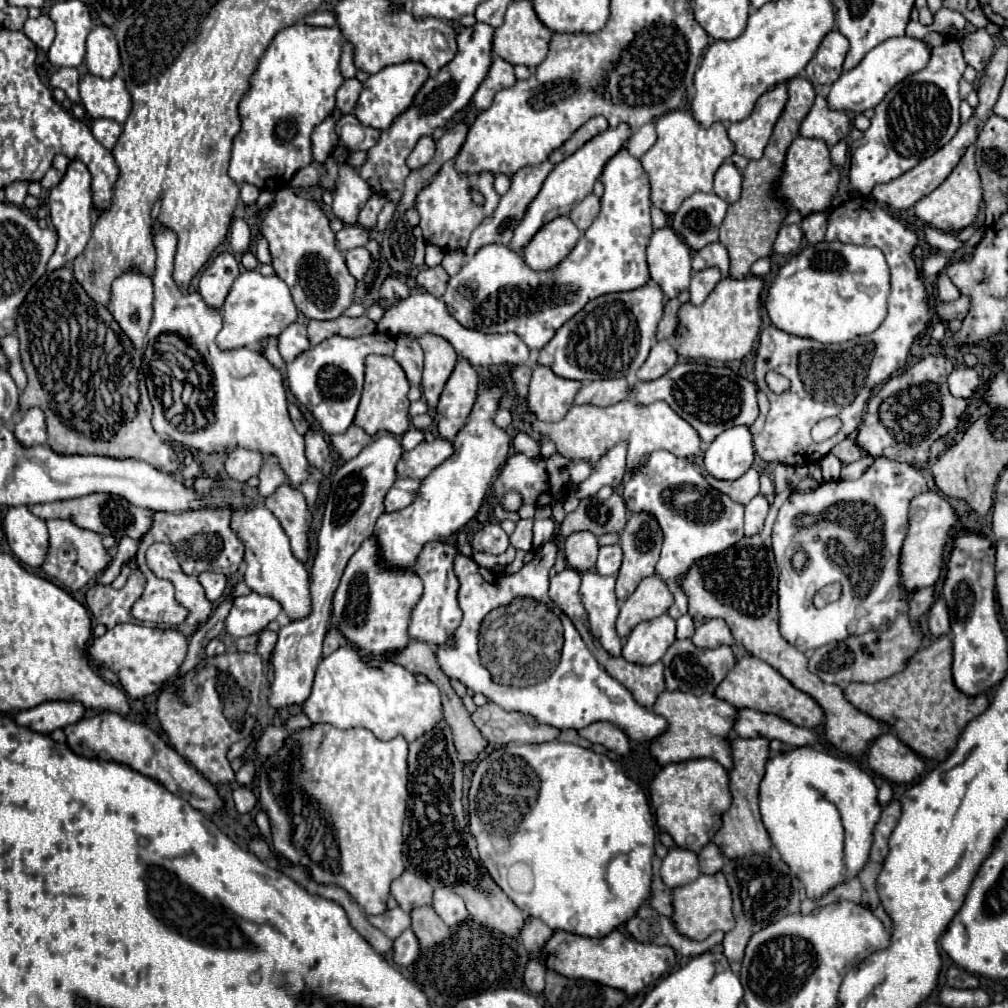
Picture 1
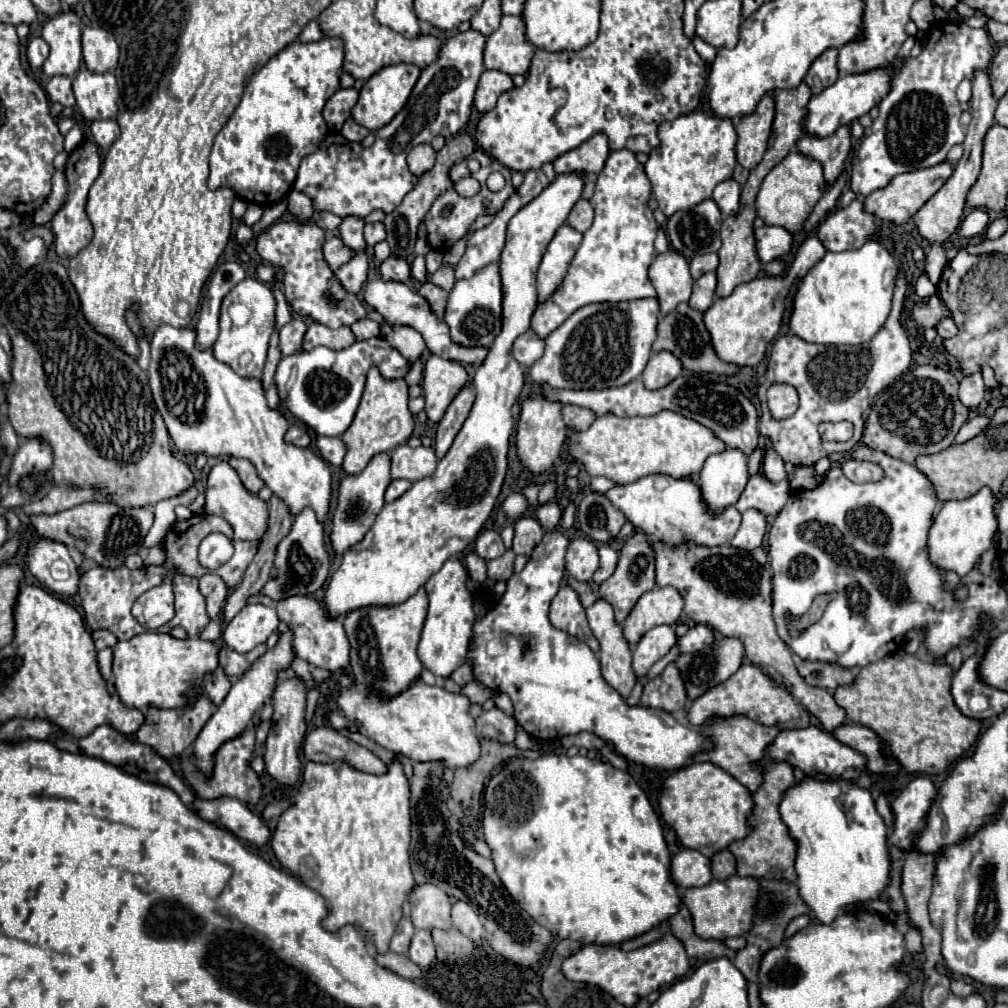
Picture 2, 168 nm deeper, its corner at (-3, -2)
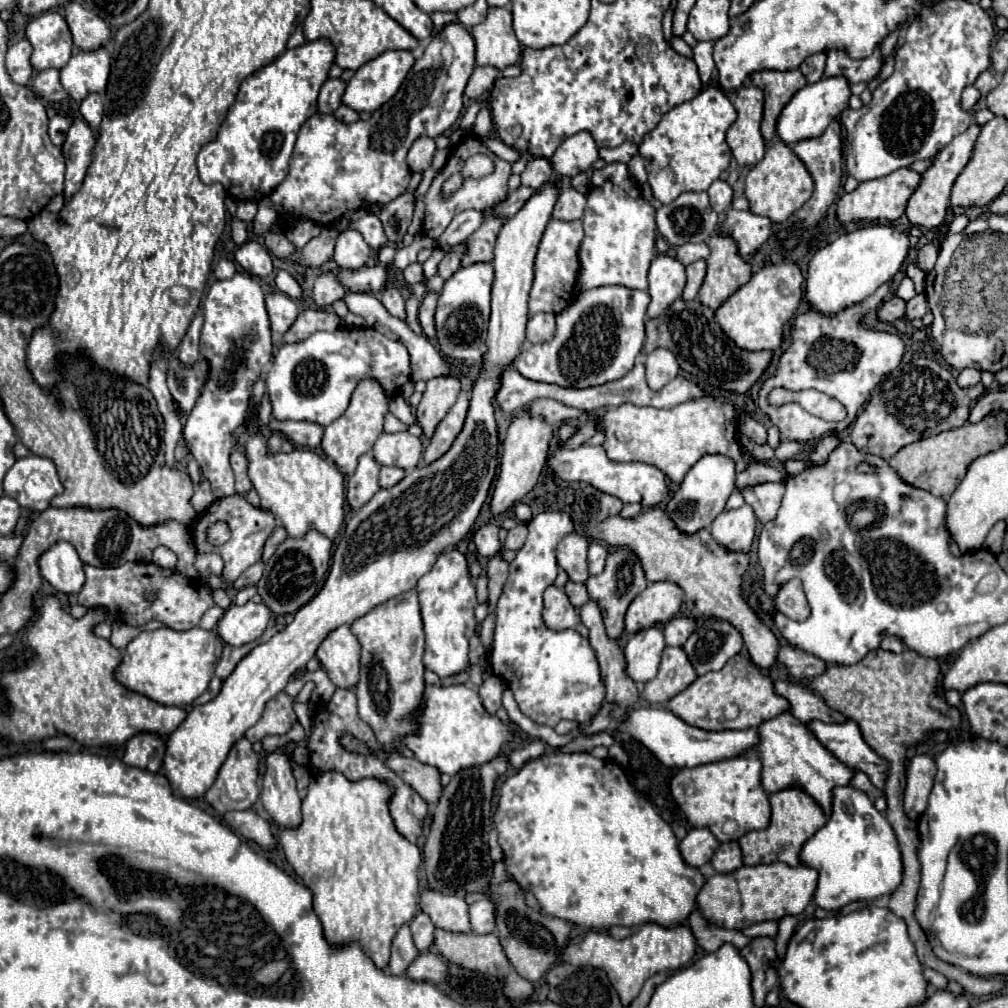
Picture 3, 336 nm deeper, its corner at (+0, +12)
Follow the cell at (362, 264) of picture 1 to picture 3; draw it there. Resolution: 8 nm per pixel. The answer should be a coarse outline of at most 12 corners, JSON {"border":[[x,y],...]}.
{"border":[[324,271],[314,283],[314,301],[328,307],[344,297],[336,271]]}

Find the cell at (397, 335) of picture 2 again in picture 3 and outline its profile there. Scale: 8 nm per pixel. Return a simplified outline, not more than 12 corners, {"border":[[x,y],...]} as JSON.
{"border":[[386,287],[382,305],[398,319],[406,319],[406,307],[396,287]]}

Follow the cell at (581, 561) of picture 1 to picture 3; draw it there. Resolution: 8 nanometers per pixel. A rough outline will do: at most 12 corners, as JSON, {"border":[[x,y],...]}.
{"border":[[570,533],[558,545],[558,565],[572,581],[588,579],[588,539]]}

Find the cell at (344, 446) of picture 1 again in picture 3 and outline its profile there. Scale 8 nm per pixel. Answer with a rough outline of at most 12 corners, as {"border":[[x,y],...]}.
{"border":[[276,421],[270,427],[296,445],[318,449],[324,427],[308,421]]}

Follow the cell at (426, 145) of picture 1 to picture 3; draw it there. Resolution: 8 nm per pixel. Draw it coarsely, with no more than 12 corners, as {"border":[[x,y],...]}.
{"border":[[418,137],[408,151],[408,167],[424,171],[430,167],[436,143]]}

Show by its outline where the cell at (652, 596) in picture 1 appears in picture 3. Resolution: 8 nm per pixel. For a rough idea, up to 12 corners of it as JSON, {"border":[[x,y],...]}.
{"border":[[650,583],[626,611],[626,633],[670,621],[684,591]]}

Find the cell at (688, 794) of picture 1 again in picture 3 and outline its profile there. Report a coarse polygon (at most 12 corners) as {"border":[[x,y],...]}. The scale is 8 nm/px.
{"border":[[752,753],[672,777],[690,827],[732,841],[768,825]]}

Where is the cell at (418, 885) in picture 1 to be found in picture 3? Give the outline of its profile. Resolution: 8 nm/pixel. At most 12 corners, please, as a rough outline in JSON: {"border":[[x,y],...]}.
{"border":[[420,893],[420,909],[446,931],[472,931],[460,897]]}

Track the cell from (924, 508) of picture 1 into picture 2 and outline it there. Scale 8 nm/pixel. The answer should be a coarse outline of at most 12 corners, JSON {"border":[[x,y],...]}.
{"border":[[1001,495],[947,501],[929,529],[931,561],[967,575],[993,543]]}

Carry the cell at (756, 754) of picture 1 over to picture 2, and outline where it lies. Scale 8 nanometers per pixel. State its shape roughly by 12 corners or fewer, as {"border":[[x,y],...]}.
{"border":[[763,763],[753,831],[729,845],[739,877],[795,881],[797,845],[779,803],[793,767]]}

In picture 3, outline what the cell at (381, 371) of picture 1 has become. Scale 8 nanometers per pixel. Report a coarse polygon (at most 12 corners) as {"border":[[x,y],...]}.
{"border":[[368,377],[326,427],[322,449],[352,475],[384,431],[392,397]]}

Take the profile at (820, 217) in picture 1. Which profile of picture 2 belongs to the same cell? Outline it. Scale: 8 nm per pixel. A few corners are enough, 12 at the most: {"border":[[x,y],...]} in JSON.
{"border":[[809,235],[785,277],[757,277],[705,311],[717,355],[763,361],[785,301],[825,247]]}

